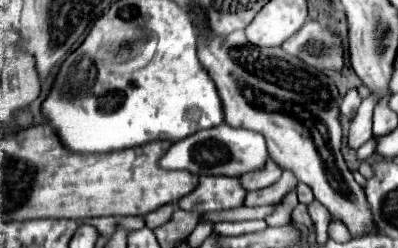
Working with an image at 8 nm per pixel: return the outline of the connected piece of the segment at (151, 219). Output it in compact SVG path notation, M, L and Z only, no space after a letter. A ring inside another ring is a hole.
M166 204L166 206L160 206L160 208L156 208L154 212L150 212L150 214L146 214L146 216L144 216L144 220L146 220L146 226L150 226L150 228L162 226L164 222L168 222L168 220L170 220L172 212L174 212L174 204Z

